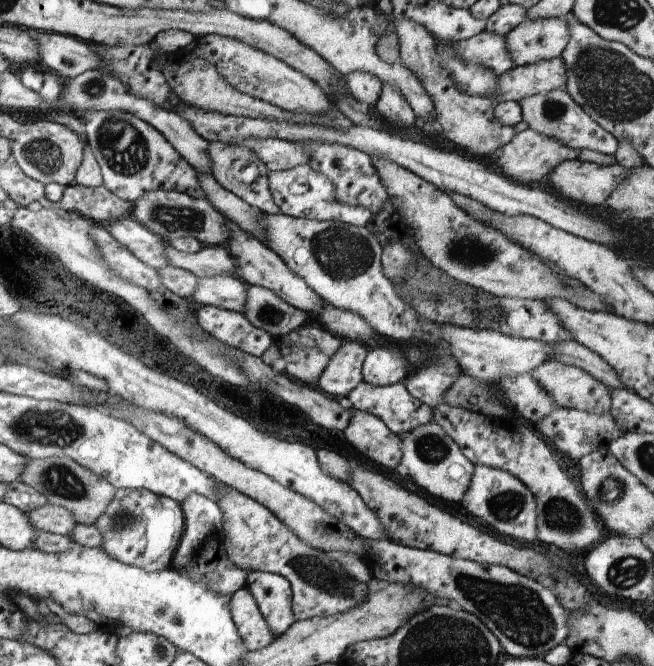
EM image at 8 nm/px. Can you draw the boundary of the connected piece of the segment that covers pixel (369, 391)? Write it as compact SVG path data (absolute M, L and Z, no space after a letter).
M362 382L346 396L344 402L356 410L369 412L377 416L397 435L410 432L410 430L414 430L418 426L426 426L426 424L432 423L434 418L432 409L421 400L414 398L402 382L388 386L374 386L373 384Z

